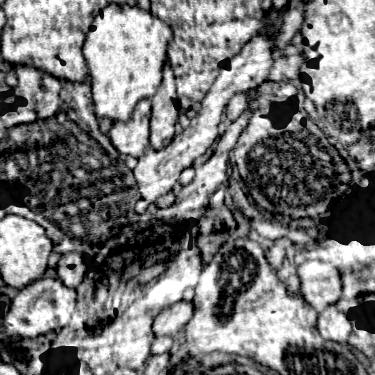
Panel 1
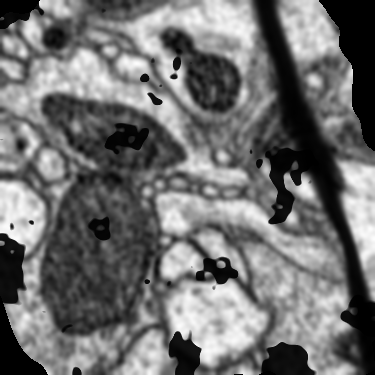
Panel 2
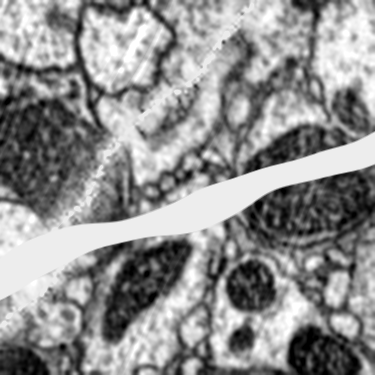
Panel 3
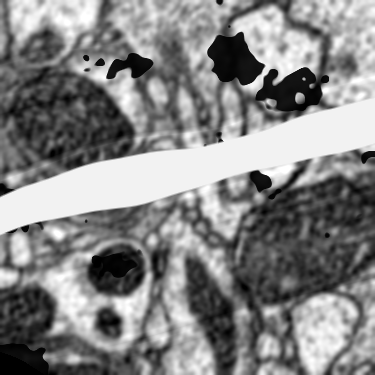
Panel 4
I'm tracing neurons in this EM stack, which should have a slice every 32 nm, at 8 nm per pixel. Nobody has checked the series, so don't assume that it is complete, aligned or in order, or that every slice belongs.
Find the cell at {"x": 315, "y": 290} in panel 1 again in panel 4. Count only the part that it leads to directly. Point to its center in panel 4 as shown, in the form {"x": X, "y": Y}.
{"x": 20, "y": 255}

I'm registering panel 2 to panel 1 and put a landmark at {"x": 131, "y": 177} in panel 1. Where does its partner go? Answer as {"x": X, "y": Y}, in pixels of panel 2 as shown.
{"x": 156, "y": 226}

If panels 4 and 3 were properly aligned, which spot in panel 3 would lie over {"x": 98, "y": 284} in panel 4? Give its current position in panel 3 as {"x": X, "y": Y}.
{"x": 263, "y": 304}

